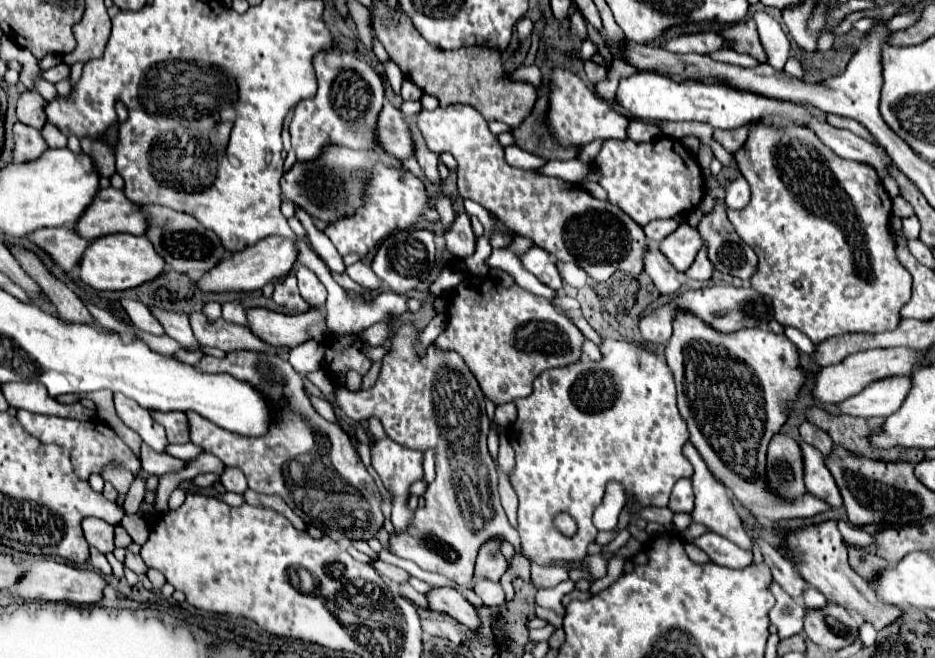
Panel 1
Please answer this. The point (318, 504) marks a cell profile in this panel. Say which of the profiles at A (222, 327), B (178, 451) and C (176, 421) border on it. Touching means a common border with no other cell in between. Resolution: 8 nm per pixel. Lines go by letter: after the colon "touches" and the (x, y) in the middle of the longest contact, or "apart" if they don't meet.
A: touches (249, 350)
B: touches (197, 445)
C: touches (188, 425)

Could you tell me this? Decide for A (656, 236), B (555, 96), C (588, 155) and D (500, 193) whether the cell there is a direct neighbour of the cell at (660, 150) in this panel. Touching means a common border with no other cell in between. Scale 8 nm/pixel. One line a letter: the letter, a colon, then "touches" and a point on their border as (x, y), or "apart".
A: touches (657, 219)
B: touches (615, 138)
C: touches (598, 152)
D: touches (625, 213)

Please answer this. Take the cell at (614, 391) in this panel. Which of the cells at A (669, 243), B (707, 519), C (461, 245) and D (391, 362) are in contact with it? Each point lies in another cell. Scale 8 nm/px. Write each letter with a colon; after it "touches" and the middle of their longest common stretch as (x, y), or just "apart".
A: apart
B: touches (688, 459)
C: apart
D: touches (520, 540)

